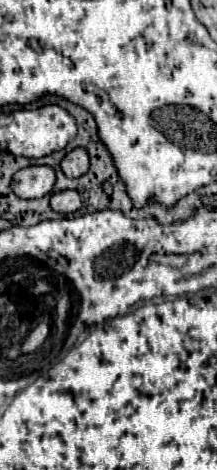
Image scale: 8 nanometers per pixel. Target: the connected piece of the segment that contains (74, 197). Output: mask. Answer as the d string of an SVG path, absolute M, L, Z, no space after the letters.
M59 191L51 195L51 209L57 213L75 213L81 209L81 197L77 191Z

